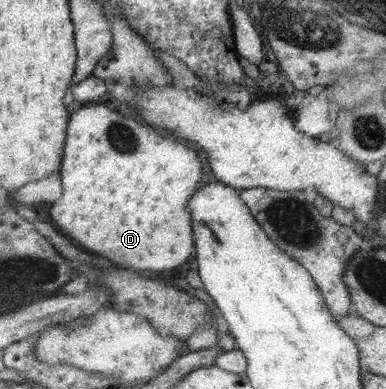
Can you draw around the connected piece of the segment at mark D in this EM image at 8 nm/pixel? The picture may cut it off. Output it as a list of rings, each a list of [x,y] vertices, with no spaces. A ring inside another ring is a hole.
[[[89,103],[74,111],[67,120],[59,165],[61,171],[58,171],[63,191],[59,201],[55,201],[49,209],[49,215],[59,231],[87,251],[99,253],[115,265],[139,269],[141,274],[161,276],[165,271],[179,267],[193,251],[194,239],[189,237],[192,227],[185,203],[199,183],[201,163],[193,151],[165,137],[169,136],[143,127],[99,103]]]

